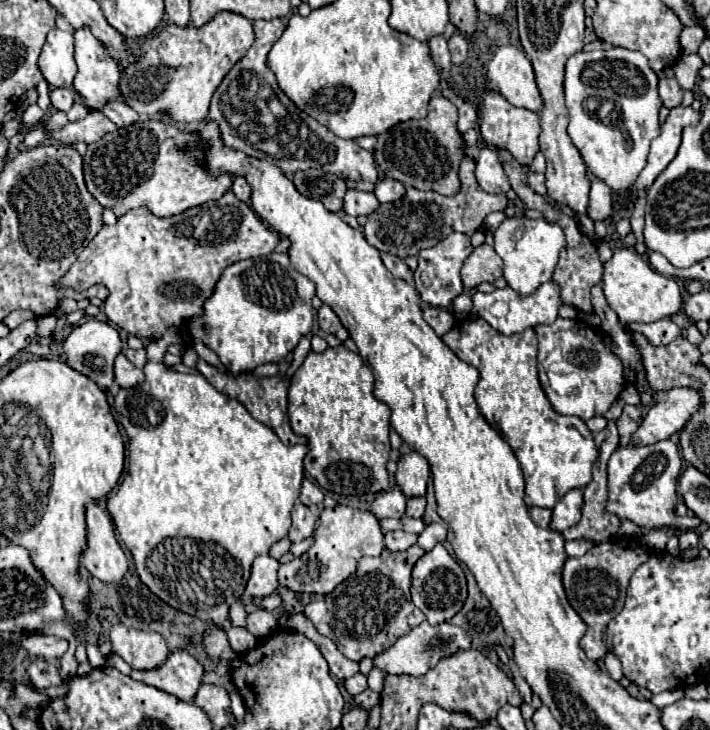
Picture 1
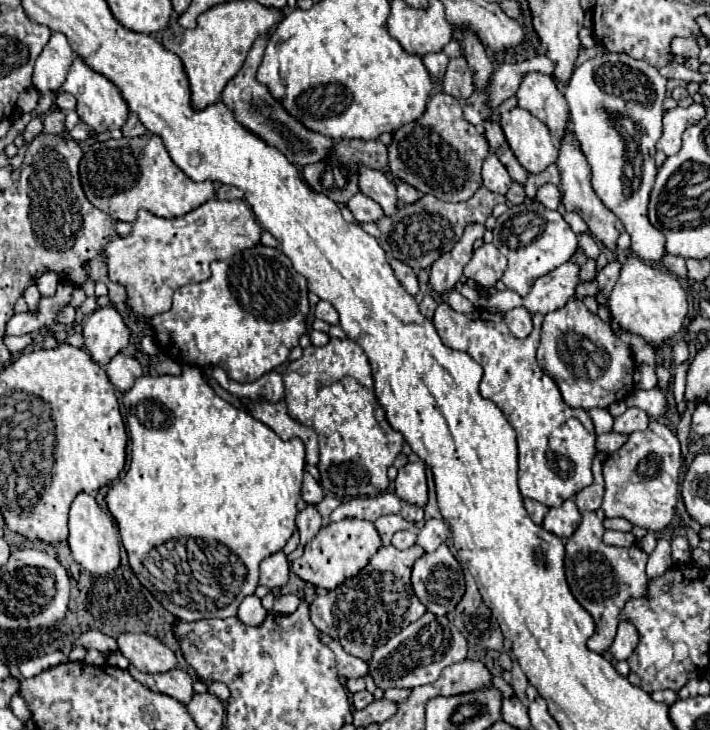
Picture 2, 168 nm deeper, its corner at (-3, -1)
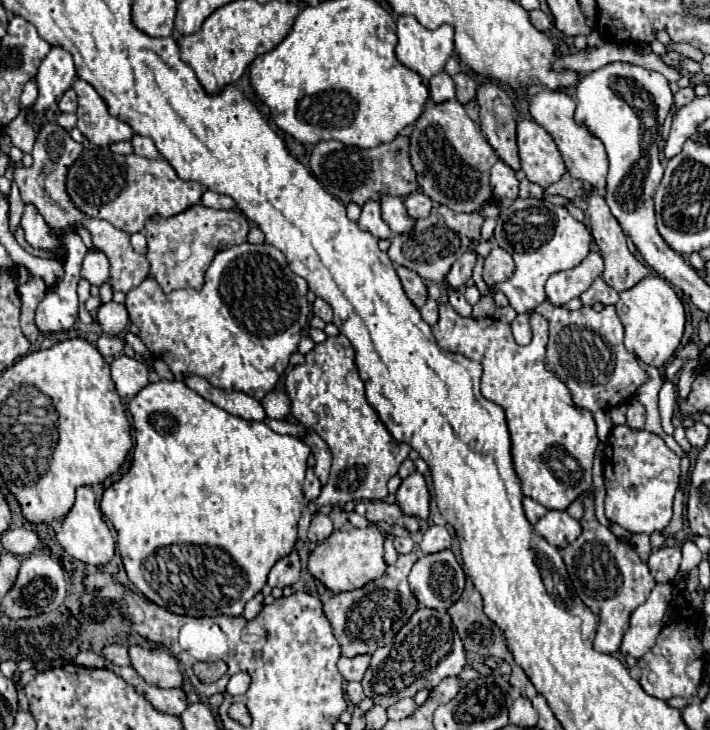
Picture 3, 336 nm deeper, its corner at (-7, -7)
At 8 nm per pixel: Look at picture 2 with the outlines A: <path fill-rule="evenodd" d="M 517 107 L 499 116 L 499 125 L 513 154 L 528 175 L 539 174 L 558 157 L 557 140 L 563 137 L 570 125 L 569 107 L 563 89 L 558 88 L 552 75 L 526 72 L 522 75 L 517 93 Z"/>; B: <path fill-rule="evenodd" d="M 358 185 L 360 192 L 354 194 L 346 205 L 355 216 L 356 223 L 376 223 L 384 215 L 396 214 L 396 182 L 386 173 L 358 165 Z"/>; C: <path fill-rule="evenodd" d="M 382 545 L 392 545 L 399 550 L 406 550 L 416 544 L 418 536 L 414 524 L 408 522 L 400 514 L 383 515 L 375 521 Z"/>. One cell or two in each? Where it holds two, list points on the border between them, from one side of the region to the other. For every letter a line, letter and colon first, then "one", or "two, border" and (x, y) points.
A: two, border (517, 106), (523, 107), (537, 117), (556, 140)
B: two, border (360, 192), (374, 199), (384, 214)
C: two, border (414, 530), (399, 530), (391, 538), (391, 544)

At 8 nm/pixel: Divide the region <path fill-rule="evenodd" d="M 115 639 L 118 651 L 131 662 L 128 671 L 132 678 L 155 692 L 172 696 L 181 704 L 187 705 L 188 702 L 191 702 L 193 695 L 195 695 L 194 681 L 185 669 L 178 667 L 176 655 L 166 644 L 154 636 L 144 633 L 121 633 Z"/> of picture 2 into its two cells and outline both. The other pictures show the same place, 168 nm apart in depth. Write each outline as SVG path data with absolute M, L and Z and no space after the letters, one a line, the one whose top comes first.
M126 632L115 639L118 651L141 672L158 674L178 667L173 651L150 634Z
M130 665L128 671L132 678L135 678L143 686L147 686L147 688L160 694L168 694L175 700L179 700L181 704L187 705L193 699L193 695L195 695L193 689L194 681L191 679L191 675L181 667L172 668L168 672L148 674Z

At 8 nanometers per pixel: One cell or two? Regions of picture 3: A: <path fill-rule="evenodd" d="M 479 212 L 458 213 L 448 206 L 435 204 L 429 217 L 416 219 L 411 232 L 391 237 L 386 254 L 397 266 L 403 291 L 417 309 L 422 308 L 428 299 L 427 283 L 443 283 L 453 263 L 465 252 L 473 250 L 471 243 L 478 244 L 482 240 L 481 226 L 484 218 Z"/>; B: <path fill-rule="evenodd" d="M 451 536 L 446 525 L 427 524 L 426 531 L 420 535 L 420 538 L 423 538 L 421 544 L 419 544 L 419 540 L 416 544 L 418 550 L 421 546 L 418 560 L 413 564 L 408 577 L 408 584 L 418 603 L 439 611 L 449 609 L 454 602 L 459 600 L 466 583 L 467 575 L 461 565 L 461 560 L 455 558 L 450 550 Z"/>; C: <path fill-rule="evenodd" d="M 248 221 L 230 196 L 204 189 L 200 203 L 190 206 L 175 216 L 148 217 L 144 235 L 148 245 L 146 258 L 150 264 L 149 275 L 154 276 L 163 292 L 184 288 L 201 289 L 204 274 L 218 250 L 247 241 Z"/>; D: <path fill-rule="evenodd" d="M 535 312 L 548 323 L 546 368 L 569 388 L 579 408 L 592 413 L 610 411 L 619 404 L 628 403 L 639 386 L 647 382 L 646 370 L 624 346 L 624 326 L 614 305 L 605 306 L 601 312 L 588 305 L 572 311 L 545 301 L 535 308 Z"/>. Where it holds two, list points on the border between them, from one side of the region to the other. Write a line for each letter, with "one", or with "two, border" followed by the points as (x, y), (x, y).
A: two, border (397, 266), (404, 265), (412, 269), (427, 282)
B: two, border (449, 549), (434, 552), (420, 554)
C: two, border (199, 203), (215, 209), (235, 209)
D: one

